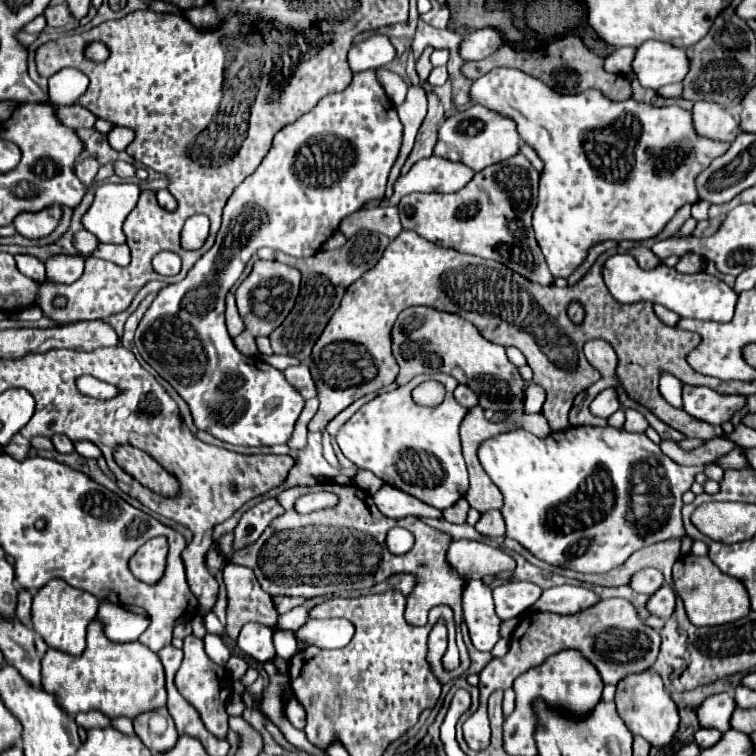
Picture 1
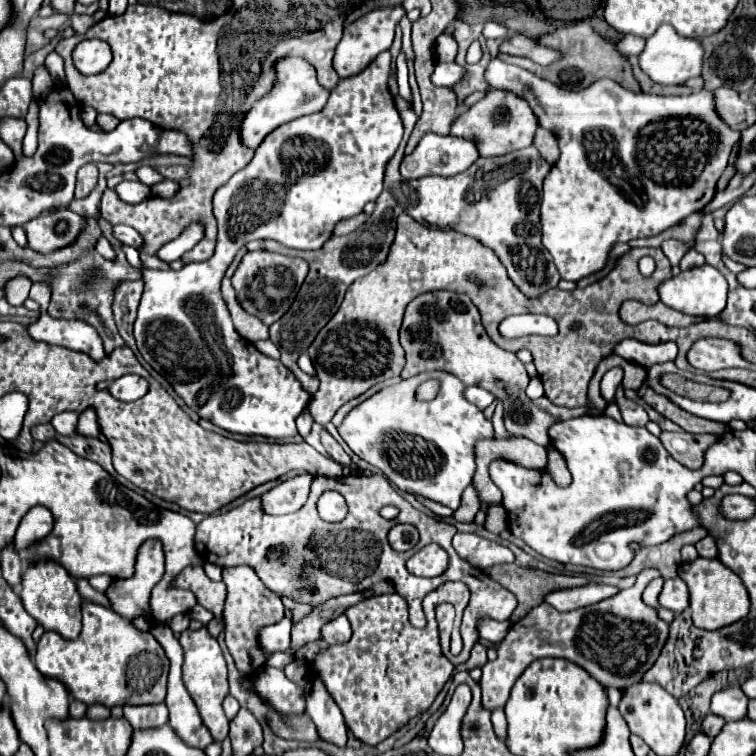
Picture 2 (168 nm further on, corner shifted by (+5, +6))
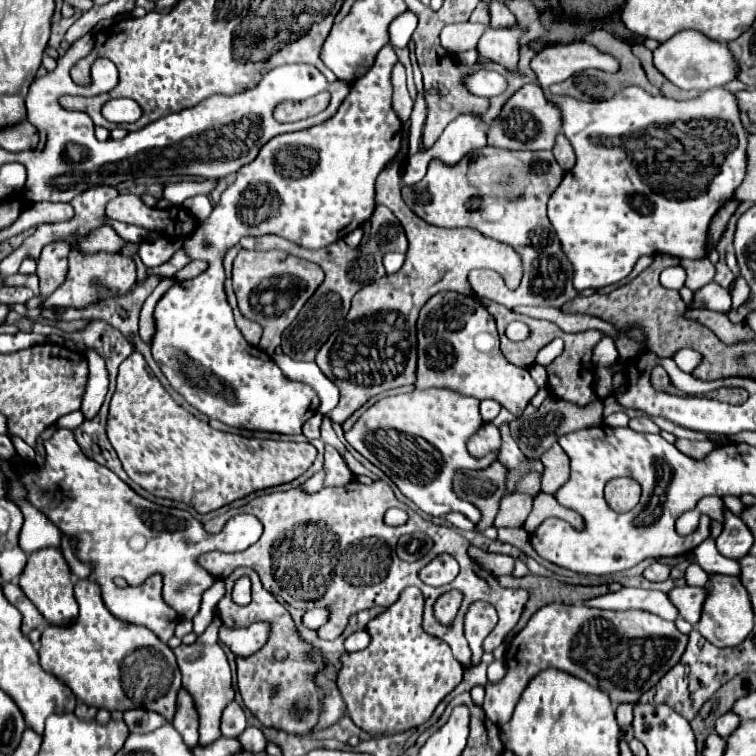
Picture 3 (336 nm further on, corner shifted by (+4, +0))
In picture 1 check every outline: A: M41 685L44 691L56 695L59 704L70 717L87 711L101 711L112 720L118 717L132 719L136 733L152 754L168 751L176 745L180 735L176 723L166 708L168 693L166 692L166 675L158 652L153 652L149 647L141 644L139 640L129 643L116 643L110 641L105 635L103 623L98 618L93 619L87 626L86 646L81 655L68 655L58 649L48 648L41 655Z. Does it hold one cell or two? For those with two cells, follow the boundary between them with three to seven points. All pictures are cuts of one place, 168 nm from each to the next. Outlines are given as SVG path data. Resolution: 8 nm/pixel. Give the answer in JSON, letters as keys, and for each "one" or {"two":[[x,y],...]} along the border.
{"A":{"two":[[165,707],[160,706],[152,710],[140,712],[132,719]]}}

